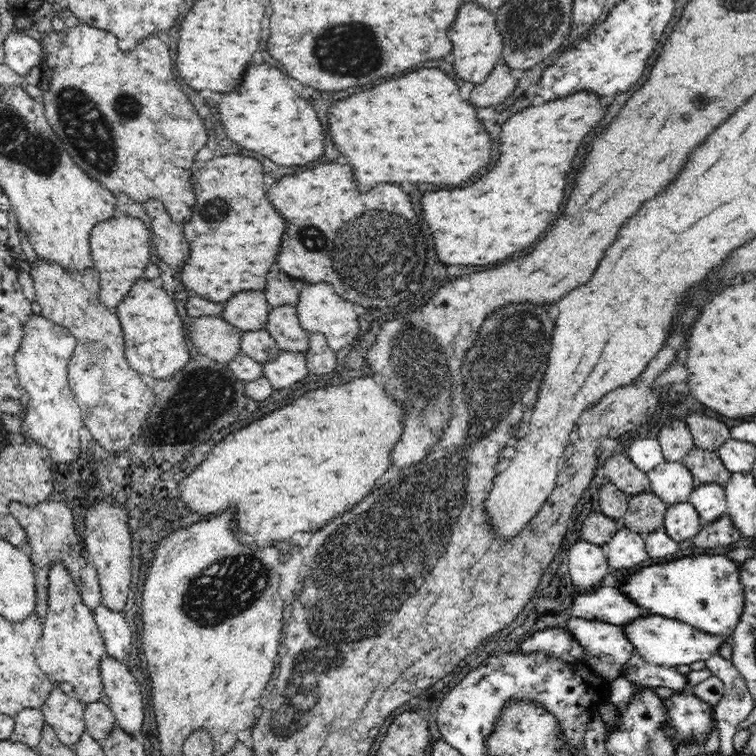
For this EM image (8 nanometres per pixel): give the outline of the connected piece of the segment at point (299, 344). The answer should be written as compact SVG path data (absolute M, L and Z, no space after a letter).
M285 305L271 309L265 329L285 352L305 353L310 348L309 333L300 325L296 307Z

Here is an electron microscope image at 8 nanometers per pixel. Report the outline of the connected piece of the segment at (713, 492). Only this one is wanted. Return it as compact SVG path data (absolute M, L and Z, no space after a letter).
M704 483L702 486L695 487L689 501L698 511L702 525L710 524L727 514L725 490L719 484Z

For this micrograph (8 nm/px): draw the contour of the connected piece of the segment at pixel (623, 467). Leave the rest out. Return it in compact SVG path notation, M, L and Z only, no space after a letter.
M625 452L608 457L602 468L609 482L624 494L640 494L651 488L647 473L640 470L628 456L626 457Z

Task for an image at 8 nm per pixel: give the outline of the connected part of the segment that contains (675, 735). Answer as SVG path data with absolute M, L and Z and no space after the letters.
M672 693L670 697L663 698L663 705L667 707L668 716L666 734L674 740L676 750L689 738L704 747L704 742L712 730L712 716L715 714L715 705L701 701L692 694Z

